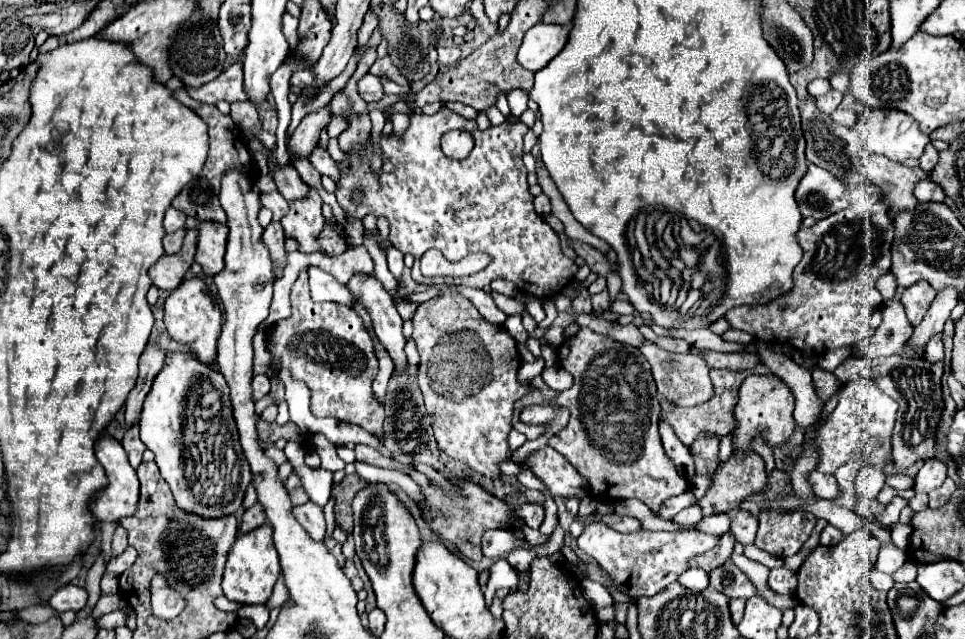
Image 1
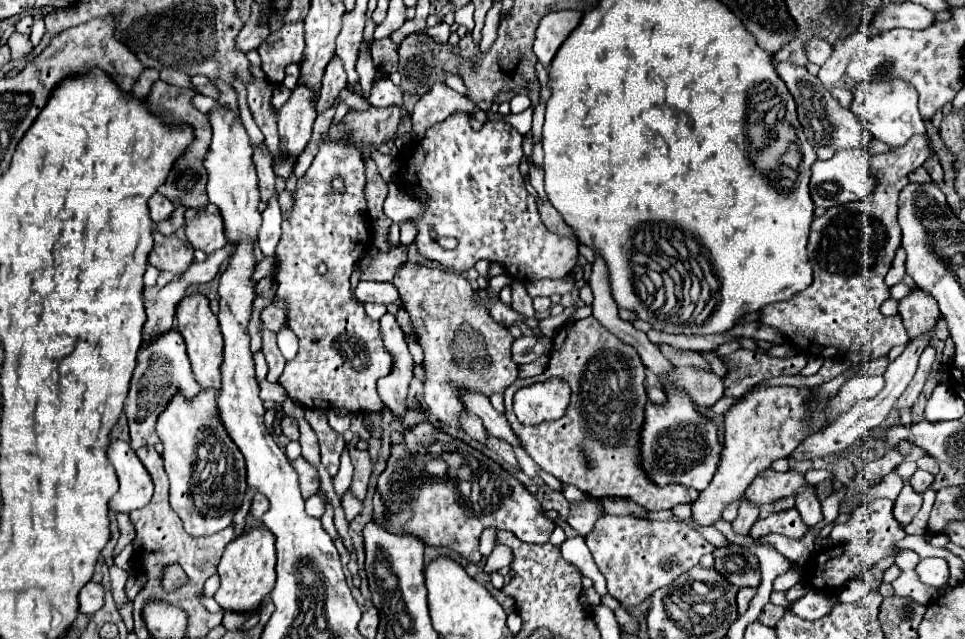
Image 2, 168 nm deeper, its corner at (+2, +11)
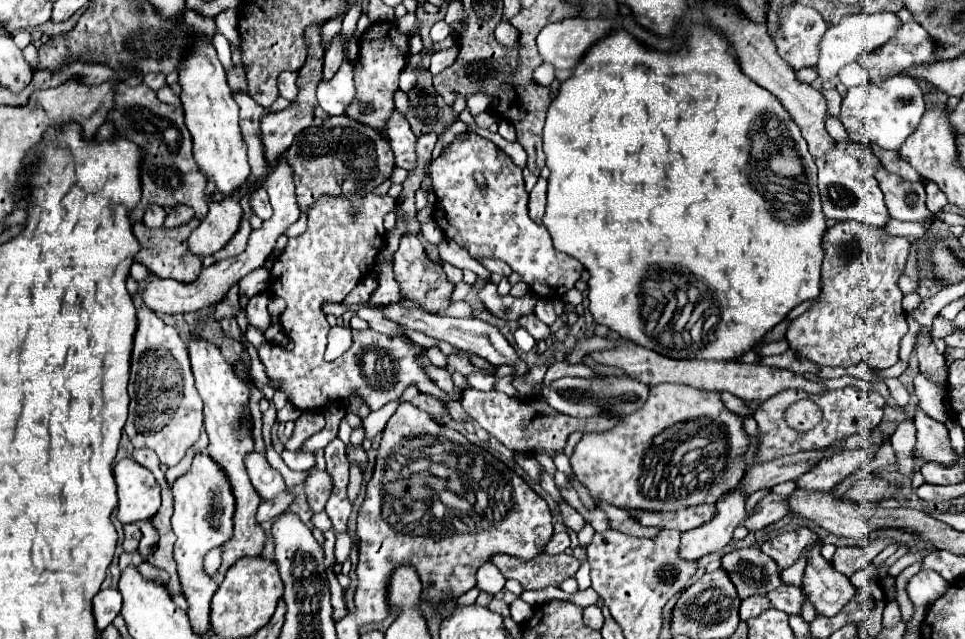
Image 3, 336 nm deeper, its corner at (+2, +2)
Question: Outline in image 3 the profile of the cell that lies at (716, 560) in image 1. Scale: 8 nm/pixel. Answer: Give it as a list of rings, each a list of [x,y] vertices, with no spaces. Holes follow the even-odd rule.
[[[768,495],[758,501],[754,513],[744,521],[748,531],[764,529],[788,515],[788,495]]]

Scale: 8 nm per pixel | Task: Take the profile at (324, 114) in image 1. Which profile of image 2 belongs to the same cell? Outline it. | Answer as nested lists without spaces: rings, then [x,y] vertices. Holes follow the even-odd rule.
[[[334,56],[326,66],[326,72],[322,78],[322,92],[316,104],[316,112],[326,112],[330,106],[334,106],[344,88],[346,88],[346,72],[342,68],[340,58]]]

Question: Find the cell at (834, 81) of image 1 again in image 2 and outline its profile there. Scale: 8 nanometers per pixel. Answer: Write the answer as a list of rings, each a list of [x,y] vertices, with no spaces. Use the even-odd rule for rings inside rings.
[[[812,38],[812,42],[808,44],[808,58],[810,62],[822,66],[828,58],[830,58],[830,52],[832,52],[832,46],[828,42],[824,42],[822,38]]]

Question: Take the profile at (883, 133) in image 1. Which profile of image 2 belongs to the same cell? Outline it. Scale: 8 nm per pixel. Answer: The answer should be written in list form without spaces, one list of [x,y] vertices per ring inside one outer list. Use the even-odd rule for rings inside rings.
[[[902,80],[858,84],[850,110],[862,120],[866,130],[876,140],[886,142],[892,148],[898,148],[898,146],[906,144],[906,140],[910,140],[910,136],[926,134],[924,120],[922,120],[922,116],[918,112],[918,92],[910,84],[906,84]]]

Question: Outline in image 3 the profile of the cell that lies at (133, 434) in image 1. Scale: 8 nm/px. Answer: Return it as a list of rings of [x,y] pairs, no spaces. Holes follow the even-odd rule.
[[[148,307],[136,311],[138,327],[134,333],[134,347],[130,359],[130,413],[124,425],[132,445],[154,449],[160,463],[166,467],[176,465],[188,447],[198,441],[202,423],[202,399],[194,387],[186,343],[174,327],[166,325]]]

